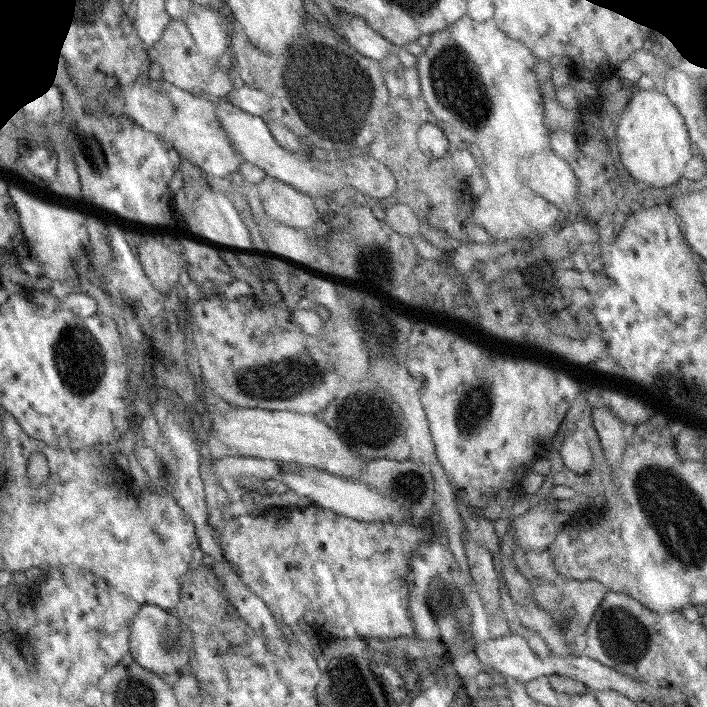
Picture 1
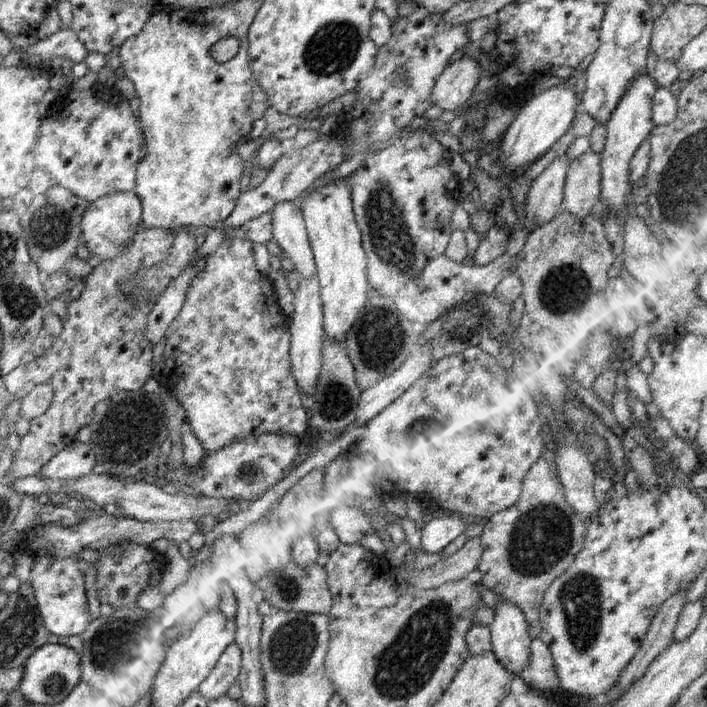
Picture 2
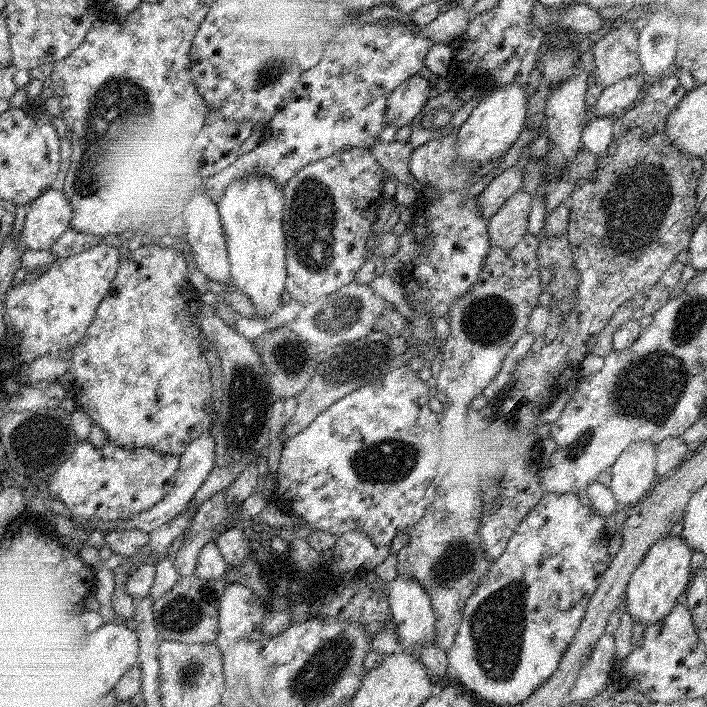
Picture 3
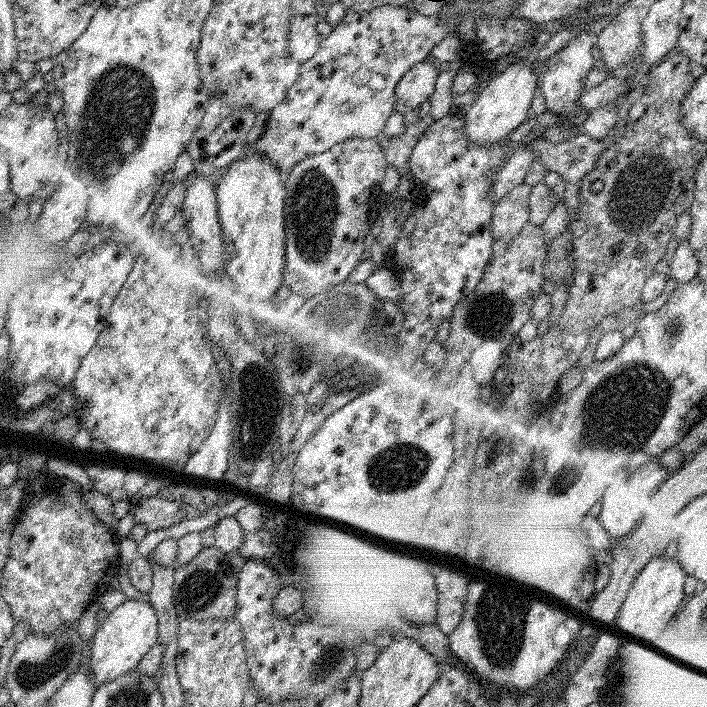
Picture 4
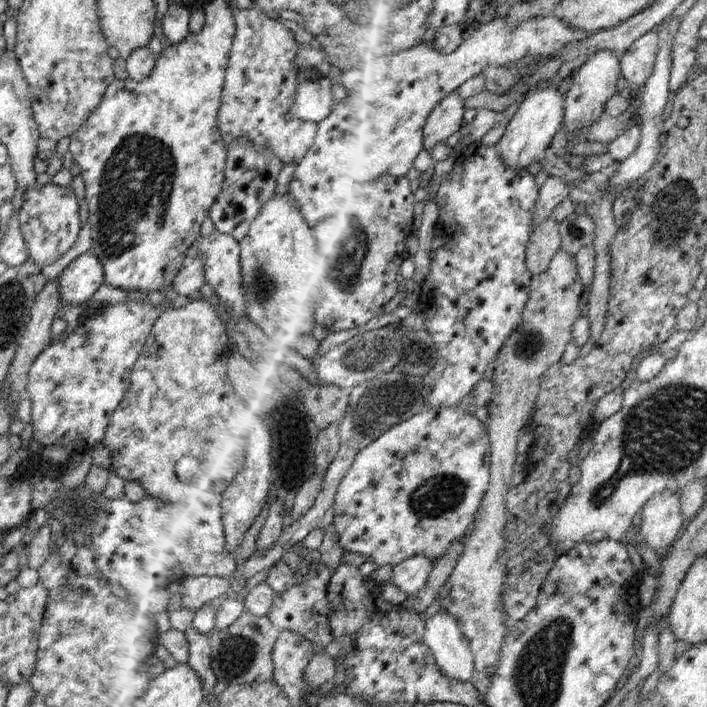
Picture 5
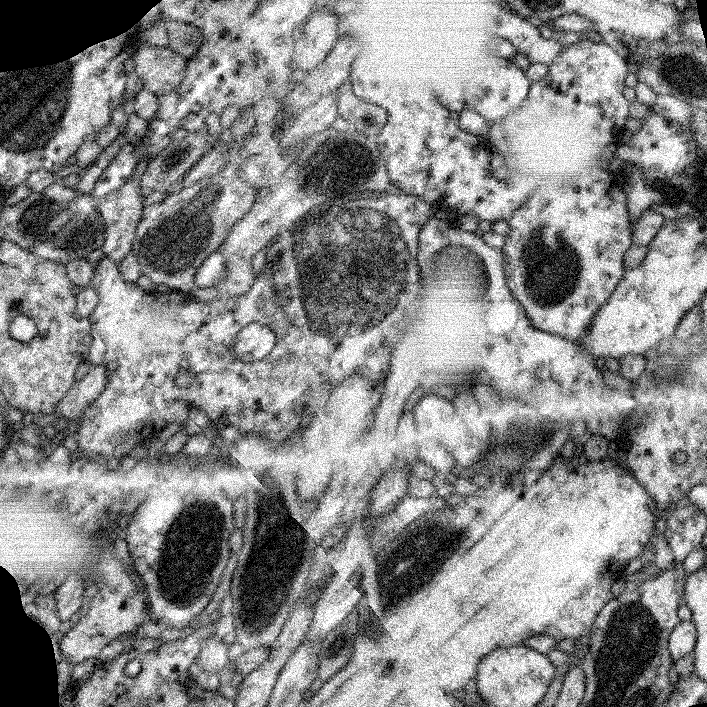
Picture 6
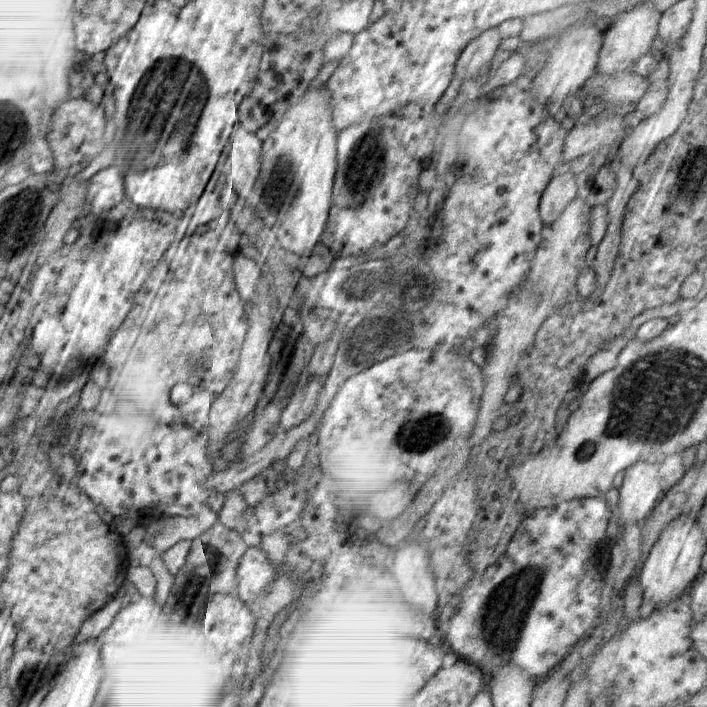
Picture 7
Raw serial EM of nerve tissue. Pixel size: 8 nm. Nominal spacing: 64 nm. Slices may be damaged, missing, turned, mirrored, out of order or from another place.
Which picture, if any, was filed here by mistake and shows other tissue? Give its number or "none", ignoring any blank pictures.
6

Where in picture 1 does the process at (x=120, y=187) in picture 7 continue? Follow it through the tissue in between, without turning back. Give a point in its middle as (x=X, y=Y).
(x=160, y=643)

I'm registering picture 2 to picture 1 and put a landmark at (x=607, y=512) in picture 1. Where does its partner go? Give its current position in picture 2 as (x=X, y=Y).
(x=396, y=587)

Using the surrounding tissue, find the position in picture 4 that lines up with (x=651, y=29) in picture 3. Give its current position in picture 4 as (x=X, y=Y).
(x=653, y=18)

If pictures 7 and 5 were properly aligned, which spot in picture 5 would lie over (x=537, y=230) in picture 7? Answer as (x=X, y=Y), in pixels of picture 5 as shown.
(x=526, y=281)

